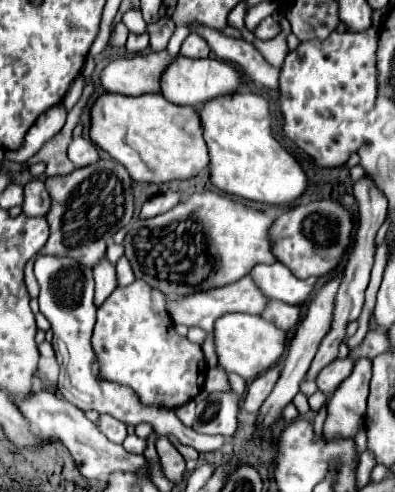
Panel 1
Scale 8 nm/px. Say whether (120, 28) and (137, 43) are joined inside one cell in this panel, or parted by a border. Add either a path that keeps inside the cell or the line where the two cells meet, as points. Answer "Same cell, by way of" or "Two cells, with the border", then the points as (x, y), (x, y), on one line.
Two cells, with the border (125, 48), (129, 35), (131, 34)

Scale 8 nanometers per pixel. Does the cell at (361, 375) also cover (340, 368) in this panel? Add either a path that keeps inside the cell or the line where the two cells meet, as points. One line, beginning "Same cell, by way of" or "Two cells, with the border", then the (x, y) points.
Two cells, with the border (332, 394), (335, 392), (335, 389), (337, 389), (337, 387), (339, 387), (339, 385), (347, 377), (349, 377), (351, 371), (353, 370), (354, 362)

